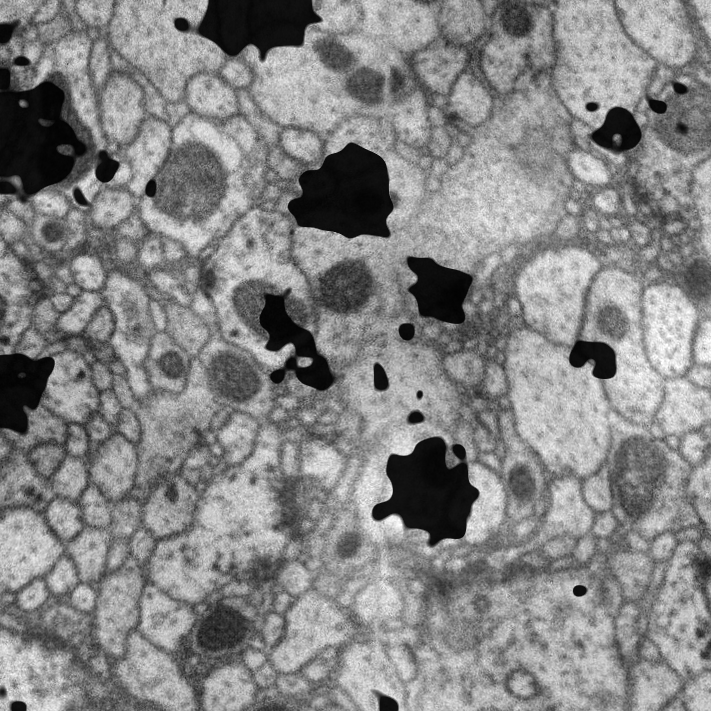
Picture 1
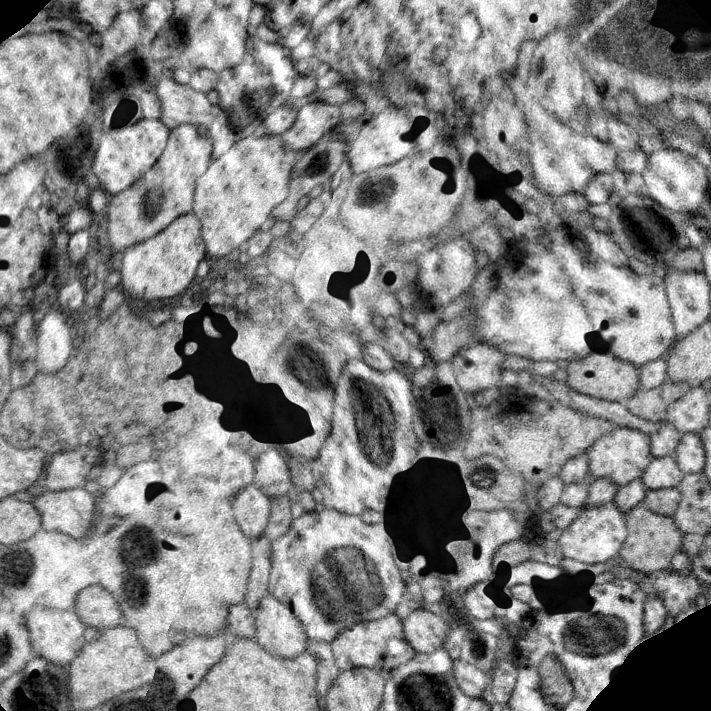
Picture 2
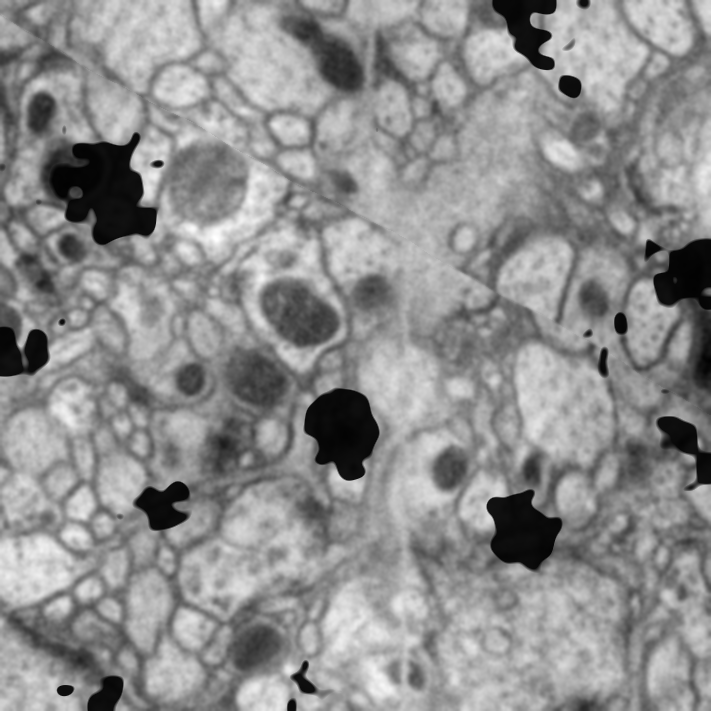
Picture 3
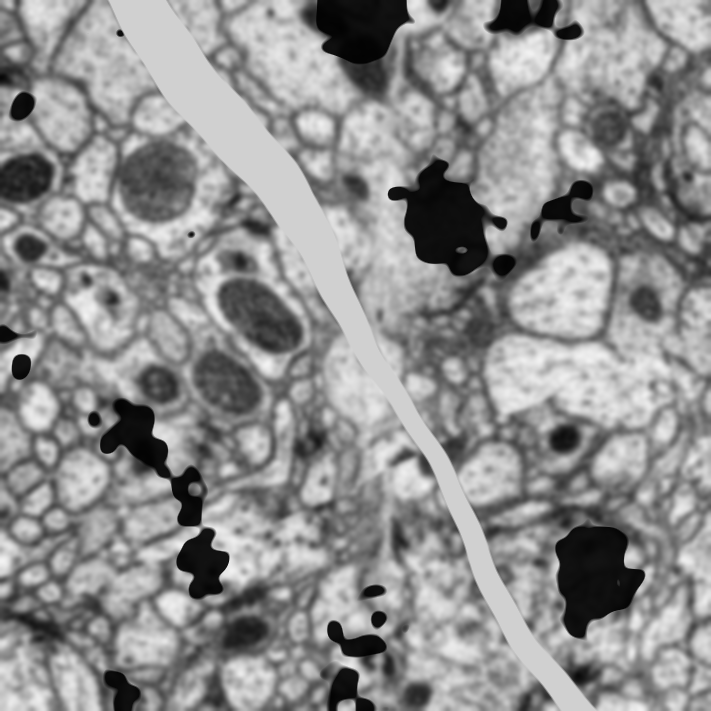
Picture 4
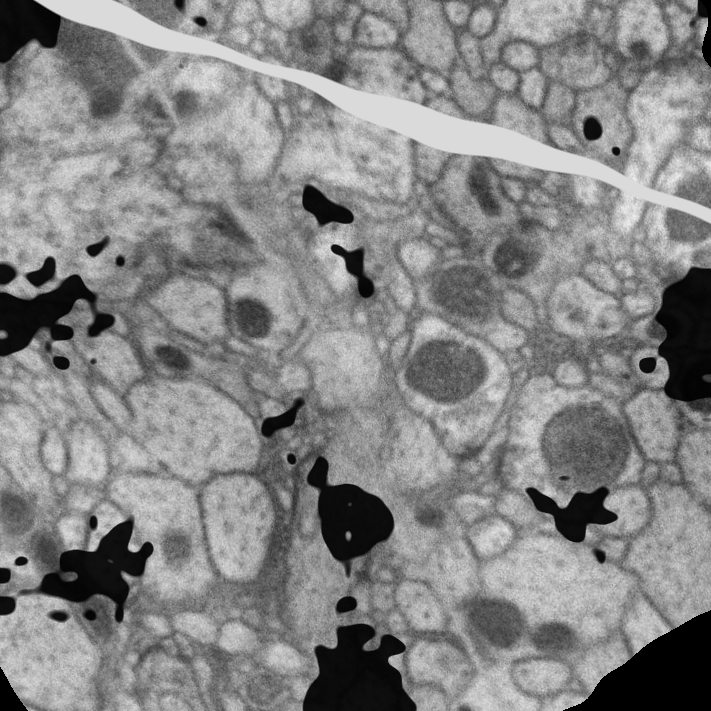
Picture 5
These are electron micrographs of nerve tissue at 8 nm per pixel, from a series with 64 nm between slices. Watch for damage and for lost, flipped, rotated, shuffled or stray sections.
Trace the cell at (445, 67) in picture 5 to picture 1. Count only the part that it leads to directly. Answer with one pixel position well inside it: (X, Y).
(116, 614)

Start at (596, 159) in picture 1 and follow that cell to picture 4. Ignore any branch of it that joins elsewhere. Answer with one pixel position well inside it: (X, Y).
(578, 150)

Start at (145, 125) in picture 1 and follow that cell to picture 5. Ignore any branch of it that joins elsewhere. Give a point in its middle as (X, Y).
(654, 420)

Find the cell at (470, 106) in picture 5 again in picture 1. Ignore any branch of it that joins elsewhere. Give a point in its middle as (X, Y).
(127, 517)

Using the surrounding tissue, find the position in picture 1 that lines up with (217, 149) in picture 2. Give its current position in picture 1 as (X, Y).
(616, 410)

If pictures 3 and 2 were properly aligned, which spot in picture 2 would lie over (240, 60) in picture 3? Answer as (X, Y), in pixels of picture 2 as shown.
(220, 601)

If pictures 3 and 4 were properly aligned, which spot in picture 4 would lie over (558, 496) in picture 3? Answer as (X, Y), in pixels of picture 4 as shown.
(595, 464)

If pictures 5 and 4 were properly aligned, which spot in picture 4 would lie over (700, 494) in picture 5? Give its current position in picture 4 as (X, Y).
(86, 95)

